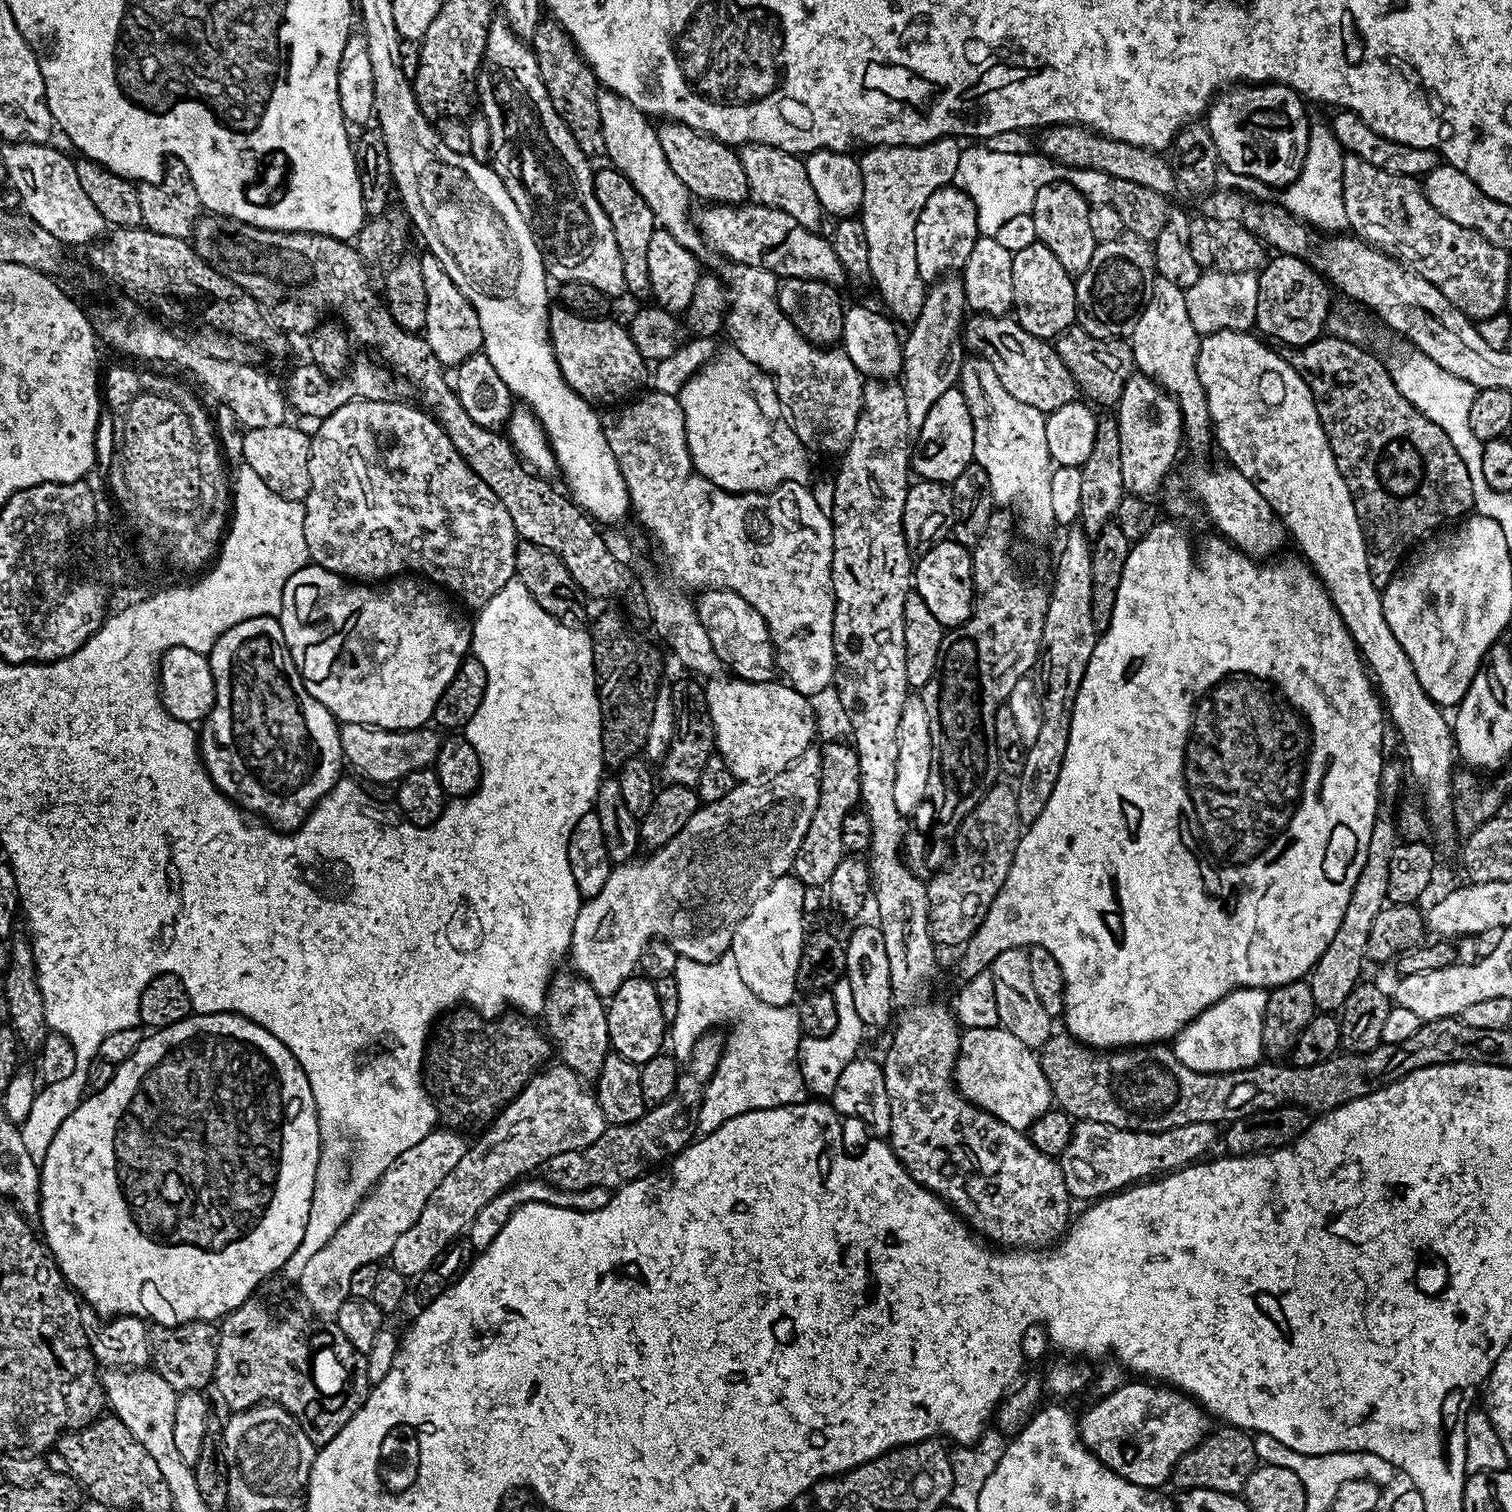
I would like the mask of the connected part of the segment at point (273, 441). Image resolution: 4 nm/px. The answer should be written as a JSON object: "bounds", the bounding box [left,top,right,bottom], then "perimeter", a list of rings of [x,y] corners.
{"bounds":[242,422,312,502],"perimeter":[[[285,422],[278,426],[247,429],[242,442],[243,463],[254,470],[254,474],[258,474],[258,478],[262,478],[262,482],[274,490],[274,494],[302,502],[310,494],[312,441],[307,431],[304,433],[300,428],[291,428],[290,424]]]}

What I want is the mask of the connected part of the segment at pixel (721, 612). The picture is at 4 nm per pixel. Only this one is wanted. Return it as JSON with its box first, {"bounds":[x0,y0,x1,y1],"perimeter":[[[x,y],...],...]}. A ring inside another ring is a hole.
{"bounds":[694,588,774,682],"perimeter":[[[709,588],[697,596],[700,597],[694,600],[694,616],[699,627],[700,624],[704,627],[708,635],[705,636],[706,643],[716,653],[717,661],[721,665],[729,664],[731,675],[742,680],[762,682],[773,679],[774,649],[762,614],[758,614],[746,598],[734,594],[729,588]]]}

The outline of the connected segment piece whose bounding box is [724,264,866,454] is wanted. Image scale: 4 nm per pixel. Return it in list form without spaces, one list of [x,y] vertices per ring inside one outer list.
[[[732,264],[729,269],[728,280],[726,276],[726,291],[730,299],[728,302],[728,311],[724,317],[724,328],[726,329],[726,332],[729,332],[729,334],[733,336],[733,340],[730,340],[731,347],[737,348],[742,354],[746,354],[746,358],[750,358],[752,362],[757,364],[758,367],[771,376],[772,381],[776,383],[778,396],[784,404],[784,411],[791,419],[792,429],[798,434],[798,438],[805,446],[811,445],[813,449],[816,447],[821,448],[824,452],[843,454],[850,446],[850,442],[854,438],[854,430],[858,426],[858,418],[860,417],[860,411],[864,405],[865,377],[855,368],[854,363],[851,362],[842,347],[814,344],[807,340],[804,335],[795,328],[791,318],[783,312],[782,307],[779,305],[779,298],[777,296],[778,277],[774,275],[774,273],[767,272],[764,268],[755,268],[754,266],[746,266],[745,264]]]

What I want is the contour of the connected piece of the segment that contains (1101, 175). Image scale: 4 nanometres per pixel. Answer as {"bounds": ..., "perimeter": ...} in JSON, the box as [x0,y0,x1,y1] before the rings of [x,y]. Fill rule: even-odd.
{"bounds":[955,147,1113,236],"perimeter":[[[965,147],[958,158],[955,187],[963,188],[964,193],[974,202],[976,225],[981,236],[995,236],[1002,222],[1015,218],[1017,214],[1031,212],[1038,190],[1047,184],[1069,184],[1088,199],[1089,205],[1110,204],[1112,202],[1113,179],[1102,170],[1071,168],[1049,160],[1043,154],[1000,154],[986,147]]]}

